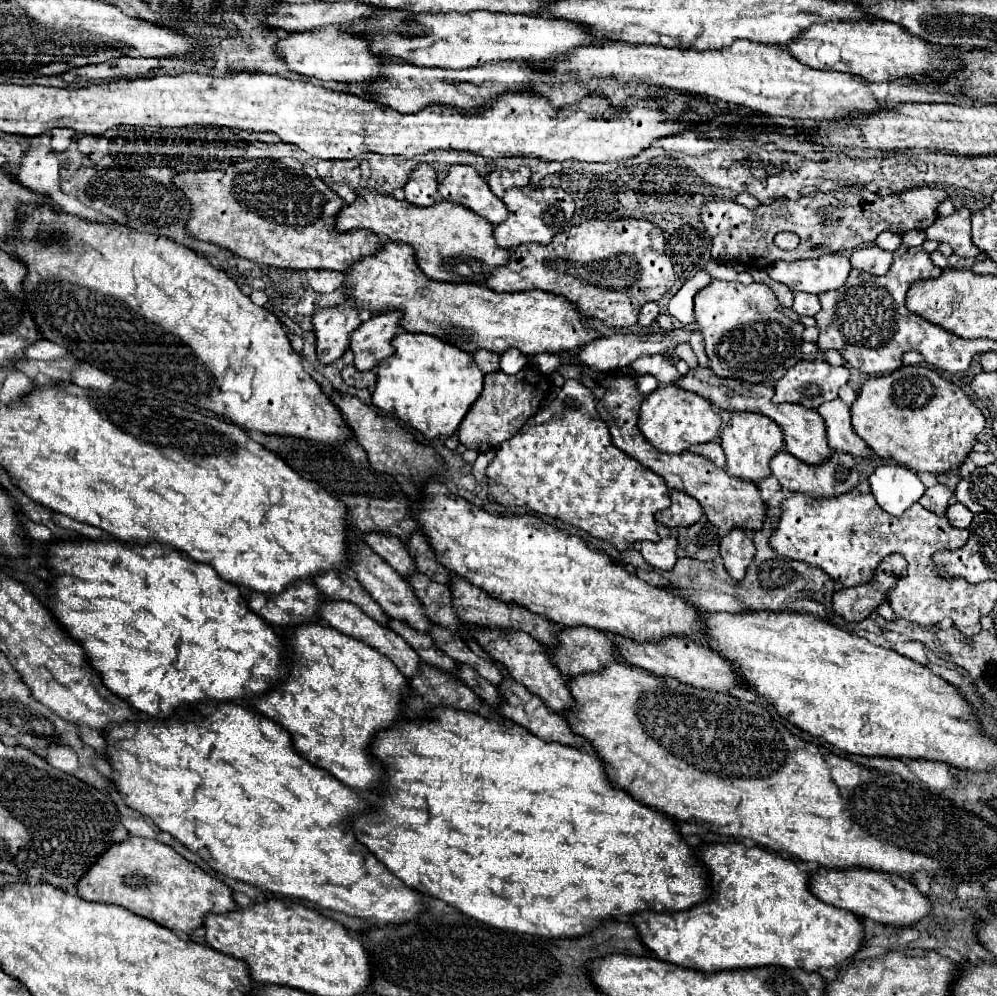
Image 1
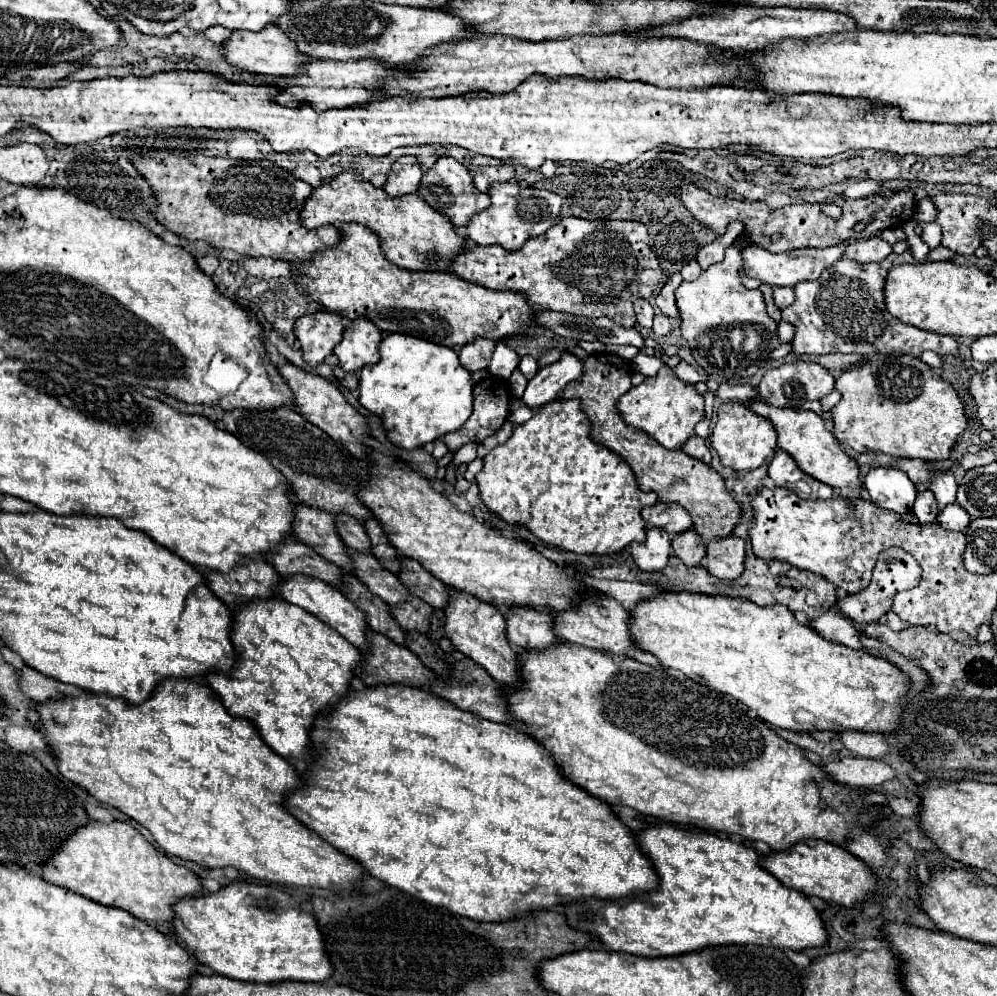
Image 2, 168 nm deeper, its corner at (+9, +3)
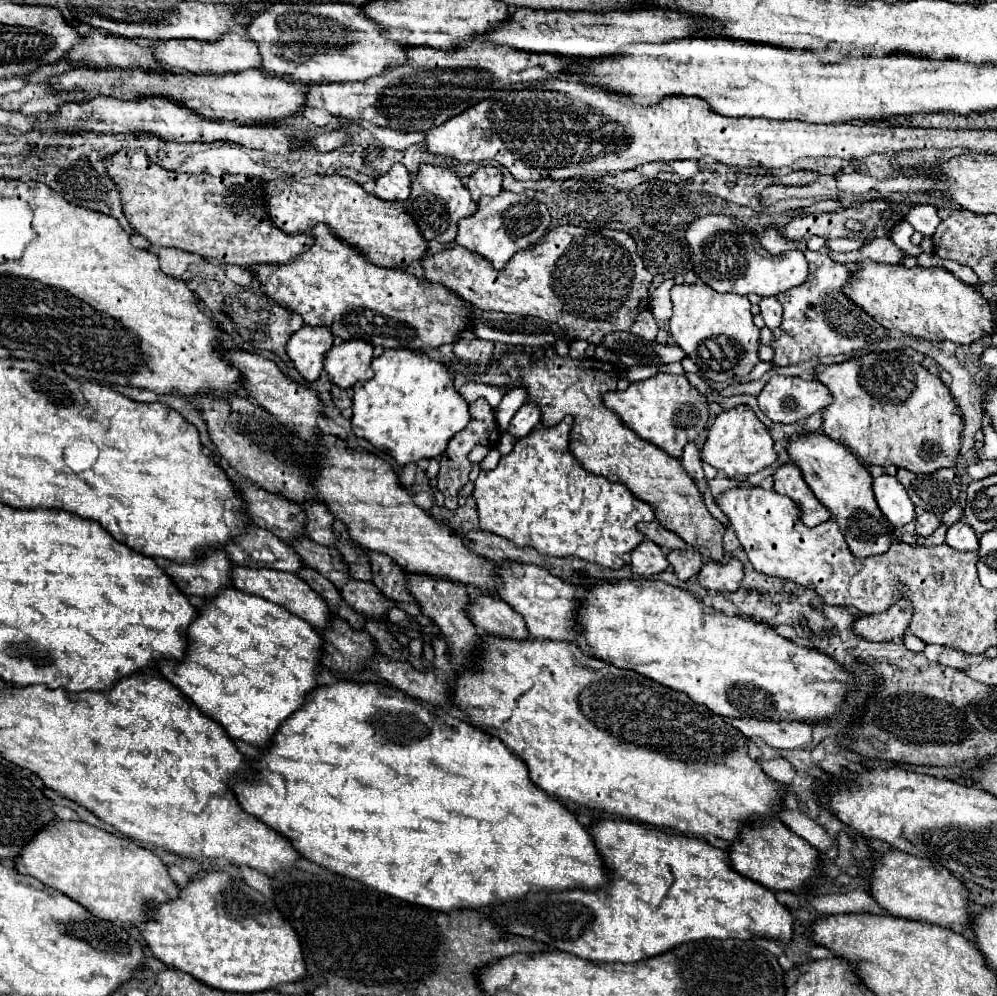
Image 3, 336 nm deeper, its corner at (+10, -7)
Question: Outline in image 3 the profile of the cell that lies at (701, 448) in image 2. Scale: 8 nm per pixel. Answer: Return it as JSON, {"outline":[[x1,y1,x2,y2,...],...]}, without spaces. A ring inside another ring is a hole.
{"outline":[[689,442,683,450,683,456,681,456,681,464,683,468,687,470,687,474,693,478,693,480,703,480,703,468,701,468,701,454,695,446,695,442]]}

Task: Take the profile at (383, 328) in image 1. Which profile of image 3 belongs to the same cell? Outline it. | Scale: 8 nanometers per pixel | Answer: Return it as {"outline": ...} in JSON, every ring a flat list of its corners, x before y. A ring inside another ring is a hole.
{"outline":[[349,340,333,346,325,356,325,370,333,384,349,390,359,380,369,380,373,346,363,340]]}

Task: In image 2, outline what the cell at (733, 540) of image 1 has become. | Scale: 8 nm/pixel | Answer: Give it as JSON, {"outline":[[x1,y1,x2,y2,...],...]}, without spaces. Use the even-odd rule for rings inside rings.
{"outline":[[726,536,706,546,706,570,720,580,736,580,744,570,744,540]]}

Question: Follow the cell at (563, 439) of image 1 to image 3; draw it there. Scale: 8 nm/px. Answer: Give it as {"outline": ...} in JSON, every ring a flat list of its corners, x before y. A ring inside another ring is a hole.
{"outline":[[565,416,563,422,559,422,557,426,549,426,549,428,547,428,547,426,537,426,529,436,517,440,517,442,515,442,515,448,513,448,507,456,501,456,501,460,499,460,499,464,497,464,495,470,481,470,481,472,479,472,479,476,477,476,477,480,475,480,475,490,473,490,475,502,477,502,477,512,479,512,479,526,481,526,481,530,499,534,499,536,503,536,503,538,515,542,517,546,531,546,531,548,535,548,537,552,547,554,547,556,559,556,559,558,577,556,577,558,581,558,581,560,595,562,595,564,599,564,599,566,617,570,617,568,621,568,621,566,625,564,625,562,623,562,623,554,633,552,633,550,641,544,641,540,645,538,645,536,641,536,641,532,637,530,637,522,641,522,641,520,653,520,653,518,655,518,655,516,653,516,653,508,651,508,649,504,637,500,623,484,619,484,619,482,607,482,607,478,587,472,587,470,577,462,577,458,569,452,569,434,571,434,571,428,573,428,573,416]]}

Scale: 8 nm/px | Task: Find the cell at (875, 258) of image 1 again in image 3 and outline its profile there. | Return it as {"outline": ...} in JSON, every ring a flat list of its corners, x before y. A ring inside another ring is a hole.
{"outline":[[875,238,855,252,849,252,849,254,833,252,831,256,839,264,847,264,847,266,861,264,863,260,873,260,879,264,899,264,903,258,903,252,889,238]]}

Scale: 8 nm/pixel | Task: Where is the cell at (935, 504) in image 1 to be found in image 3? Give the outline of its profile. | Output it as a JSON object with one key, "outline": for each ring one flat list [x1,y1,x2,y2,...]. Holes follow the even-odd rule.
{"outline":[[923,512,923,514,917,516,915,524,917,524,915,534,921,536,921,538,927,538,927,536,931,536,933,530,941,524,941,518,939,518,937,514,933,514,933,512]]}

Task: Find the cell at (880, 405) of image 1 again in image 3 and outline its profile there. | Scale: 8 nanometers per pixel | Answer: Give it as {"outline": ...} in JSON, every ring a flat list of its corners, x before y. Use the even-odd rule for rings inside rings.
{"outline":[[871,352,849,362,819,366,817,380,833,394,833,402,823,410,823,432,845,444,865,464,895,464,915,474,955,466,963,420,939,376,909,362,909,356]]}

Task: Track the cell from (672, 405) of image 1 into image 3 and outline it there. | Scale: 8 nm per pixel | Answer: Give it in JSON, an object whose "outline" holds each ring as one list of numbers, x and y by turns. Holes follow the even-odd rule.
{"outline":[[663,372,647,380,631,382,627,390,609,392,603,396,603,402,635,434,643,436,645,440,665,450,673,458,679,458,683,454,683,448,687,442,697,440,697,436,703,432,709,418,709,406,705,398,699,394,699,390,691,386,685,376,663,374]]}

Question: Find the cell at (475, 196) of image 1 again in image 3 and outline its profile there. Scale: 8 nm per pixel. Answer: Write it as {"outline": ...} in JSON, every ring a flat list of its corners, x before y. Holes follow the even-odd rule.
{"outline":[[421,166,411,184,411,196,409,200,405,200,405,210,413,216,427,240,445,244,455,240,457,222,477,212,477,204,471,200,469,190,463,186,461,178,455,172,441,166]]}

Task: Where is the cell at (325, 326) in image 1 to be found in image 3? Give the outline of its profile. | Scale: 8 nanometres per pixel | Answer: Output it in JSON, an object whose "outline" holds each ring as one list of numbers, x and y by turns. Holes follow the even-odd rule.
{"outline":[[301,326,287,342,287,354,307,382,315,382,323,370,325,354,333,348,333,334,327,328]]}

